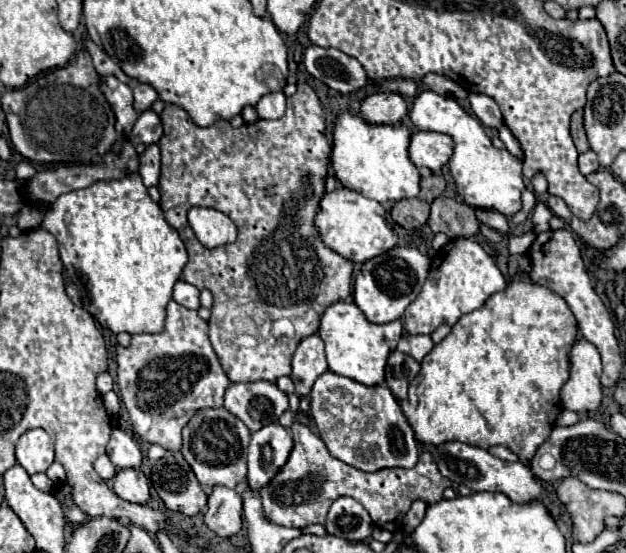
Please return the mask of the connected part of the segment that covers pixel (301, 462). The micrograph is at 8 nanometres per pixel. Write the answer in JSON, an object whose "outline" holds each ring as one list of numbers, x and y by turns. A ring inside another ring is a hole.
{"outline":[[293,423,291,427,295,447,285,463,285,467,275,475,269,487,259,491,265,515,273,519,273,523,283,527,305,527,313,523,325,523,327,511,337,497,349,495,363,503,369,511,373,523,377,527,389,529,391,533,401,531,403,515,409,511,413,499,425,499,429,505,443,499,443,489,447,487,447,479,439,473,437,463,429,451,419,455,419,463,413,469,381,469,381,471,361,471,347,463,335,459,325,447,323,439,313,433,307,425]]}

